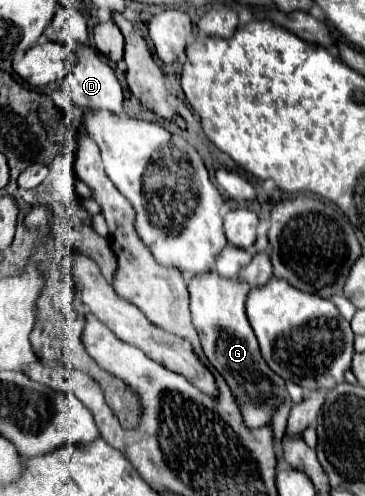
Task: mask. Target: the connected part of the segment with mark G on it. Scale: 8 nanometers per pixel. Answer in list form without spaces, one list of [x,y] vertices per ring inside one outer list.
[[[216,271],[192,275],[188,281],[192,323],[200,335],[200,343],[208,361],[228,381],[238,405],[244,413],[244,423],[270,423],[274,409],[288,397],[284,379],[276,375],[260,355],[256,335],[246,317],[246,295],[250,285],[240,279],[224,279]]]

